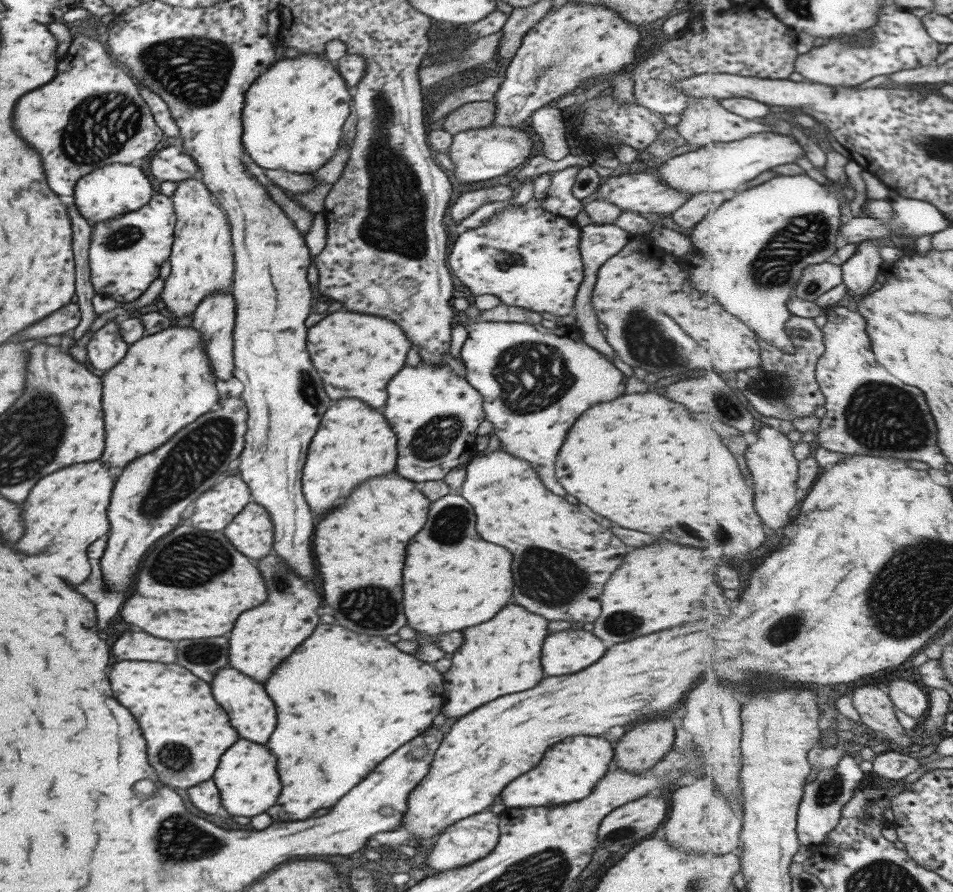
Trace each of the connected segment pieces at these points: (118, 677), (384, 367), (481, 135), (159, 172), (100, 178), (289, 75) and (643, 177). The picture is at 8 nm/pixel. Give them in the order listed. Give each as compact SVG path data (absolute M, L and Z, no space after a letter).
M117 662L117 664L113 664L111 670L109 670L109 684L111 684L113 698L115 698L123 708L127 708L127 710L131 712L131 716L137 720L139 730L141 730L141 734L143 734L143 738L145 738L145 744L147 744L147 762L149 762L149 766L157 772L157 778L159 778L165 786L173 786L173 789L183 788L183 790L185 790L185 788L195 786L195 784L199 784L199 782L203 782L203 780L209 780L211 774L215 772L215 766L217 766L217 762L219 762L219 756L237 740L235 730L227 724L225 712L223 712L221 706L211 698L209 684L203 682L203 680L199 680L197 676L193 676L189 670L185 670L185 668L181 668L181 666L175 666L175 664L165 666L165 664L159 664L159 662Z
M333 312L309 328L306 351L319 352L309 354L309 358L323 380L325 394L331 400L357 398L371 408L383 406L385 386L406 364L405 354L411 346L398 328L389 320L353 312Z
M491 124L485 128L467 130L452 135L447 154L453 162L453 176L459 184L489 180L509 172L518 164L525 164L534 147L534 138L520 126L507 128Z
M176 144L156 152L149 162L151 176L160 181L179 182L193 178L198 168L195 161Z
M111 163L81 176L73 186L73 204L77 213L87 219L93 228L97 222L112 219L147 204L151 197L151 184L138 163Z
M302 53L271 63L245 92L241 108L244 152L262 169L312 174L337 149L351 93L333 62L319 55Z
M626 171L615 172L609 177L602 180L597 190L593 195L590 195L588 199L583 199L581 202L583 206L590 200L603 200L617 206L621 212L630 213L653 213L653 214L665 214L678 210L683 203L688 200L687 193L683 191L677 191L673 187L669 187L667 183L659 181L653 174L647 174L645 172L628 173Z

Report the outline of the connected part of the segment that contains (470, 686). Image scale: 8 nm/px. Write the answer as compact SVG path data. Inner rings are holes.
M509 604L503 606L503 610L493 618L489 618L489 622L463 630L465 642L461 648L448 655L451 665L442 674L442 715L445 718L461 718L503 694L533 688L543 678L539 650L548 634L548 631L545 632L547 624L547 619L543 620L541 616L529 614L527 610Z

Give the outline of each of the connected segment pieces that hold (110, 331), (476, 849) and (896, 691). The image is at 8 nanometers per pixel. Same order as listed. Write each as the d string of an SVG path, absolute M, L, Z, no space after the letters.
M109 320L107 324L95 330L86 344L86 357L92 368L108 371L124 358L128 345L119 334L118 320Z
M482 811L480 814L470 815L468 818L463 818L457 822L445 827L445 830L438 834L437 842L427 850L426 866L439 873L443 870L455 870L461 868L465 864L471 864L479 858L485 858L498 840L498 816L493 812Z
M897 680L888 687L888 694L899 711L913 719L921 719L929 711L929 696L926 688L919 688L909 680Z

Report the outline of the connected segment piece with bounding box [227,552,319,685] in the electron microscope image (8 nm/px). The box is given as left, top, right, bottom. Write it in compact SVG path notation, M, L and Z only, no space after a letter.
M272 552L253 562L267 586L267 602L253 610L245 610L233 624L229 634L229 662L227 666L237 672L251 676L263 685L270 677L273 668L281 664L317 626L315 608L319 606L319 596L307 588L297 576L293 576L285 564Z

